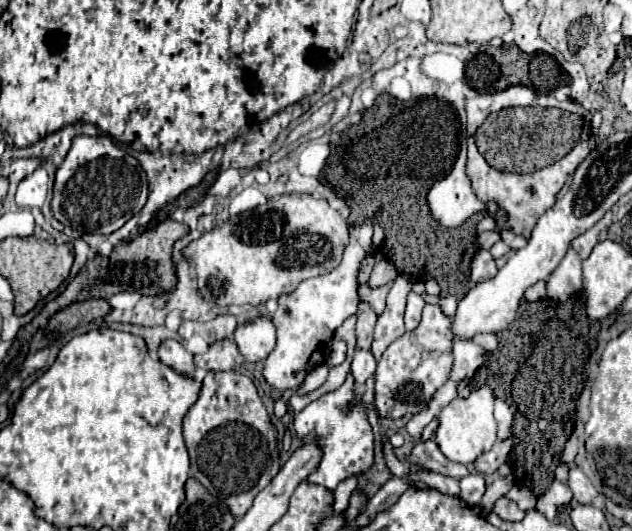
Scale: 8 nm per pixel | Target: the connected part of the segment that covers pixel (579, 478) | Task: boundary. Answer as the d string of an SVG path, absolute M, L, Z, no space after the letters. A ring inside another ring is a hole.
M575 465L569 471L569 487L573 491L573 501L579 505L591 505L593 499L599 495L599 491L593 487L591 479Z

